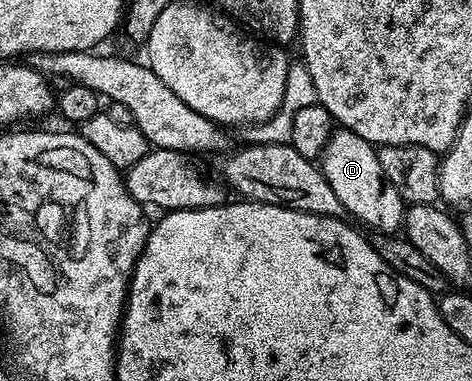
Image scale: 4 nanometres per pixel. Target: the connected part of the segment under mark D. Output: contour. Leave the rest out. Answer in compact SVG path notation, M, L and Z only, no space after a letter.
M338 128L325 144L325 152L319 158L319 168L327 183L331 183L331 191L335 191L339 203L354 222L362 221L366 230L378 229L376 232L381 235L393 235L402 228L407 206L399 191L395 191L393 184L385 180L383 167L379 167L377 149L370 141L349 129Z

